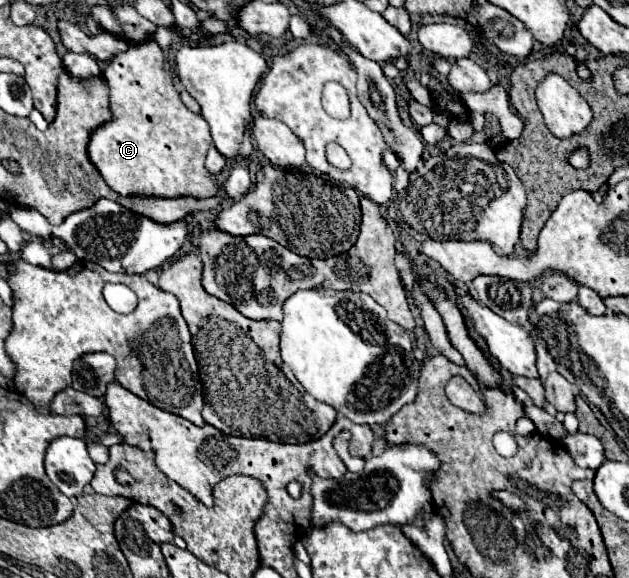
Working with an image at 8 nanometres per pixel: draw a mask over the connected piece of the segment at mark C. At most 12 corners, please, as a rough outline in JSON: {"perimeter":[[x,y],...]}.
{"perimeter":[[149,40],[103,68],[89,158],[123,196],[209,198],[207,122]]}

